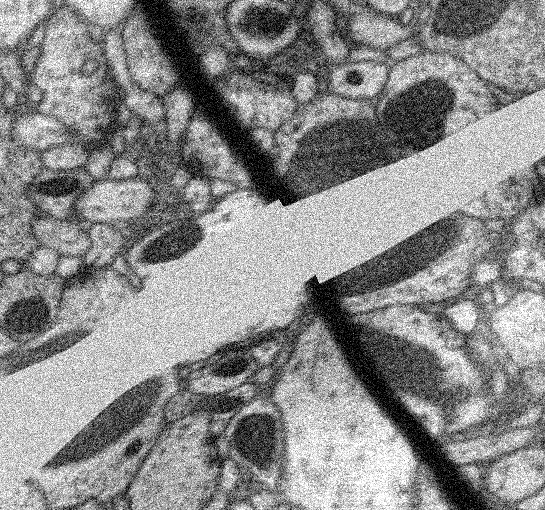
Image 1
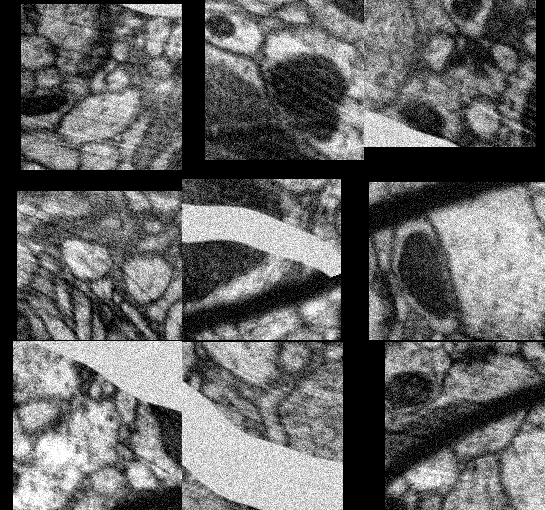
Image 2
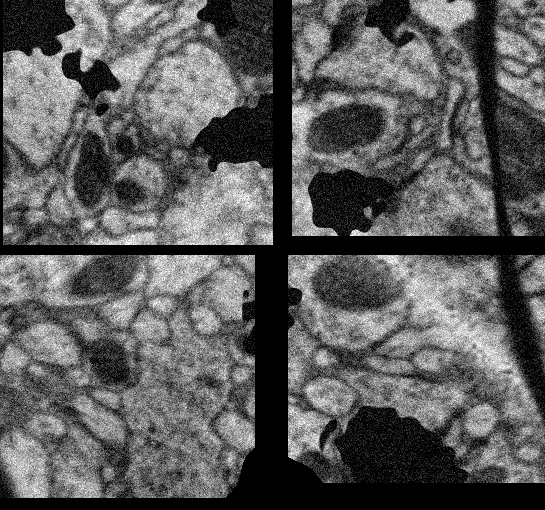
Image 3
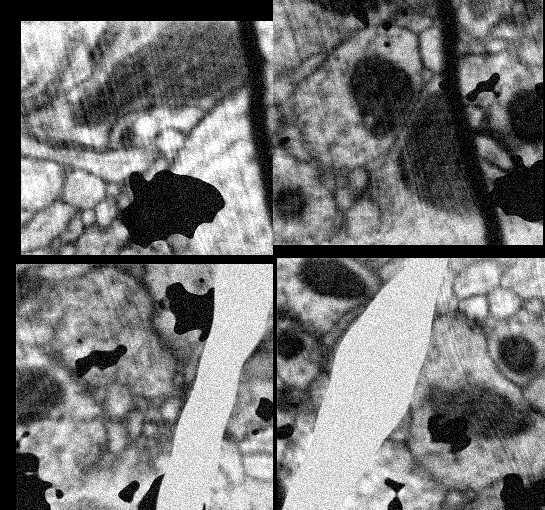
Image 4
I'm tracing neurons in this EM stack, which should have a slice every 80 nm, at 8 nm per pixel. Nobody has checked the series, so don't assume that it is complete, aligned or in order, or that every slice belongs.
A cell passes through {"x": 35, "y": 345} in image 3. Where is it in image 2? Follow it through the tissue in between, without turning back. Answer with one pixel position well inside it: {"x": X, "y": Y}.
{"x": 97, "y": 117}

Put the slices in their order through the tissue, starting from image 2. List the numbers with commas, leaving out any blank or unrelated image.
2, 1, 4, 3

